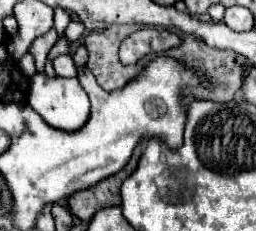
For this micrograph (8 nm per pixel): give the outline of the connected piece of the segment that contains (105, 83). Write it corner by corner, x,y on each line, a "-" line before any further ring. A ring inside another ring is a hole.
110,24
110,28
90,32
88,36
84,36
82,44
88,50
86,66
96,76
98,84
104,90
112,92
122,88
128,80
132,80
142,70
144,64
124,66
118,58
120,42
141,28
142,26
138,24

